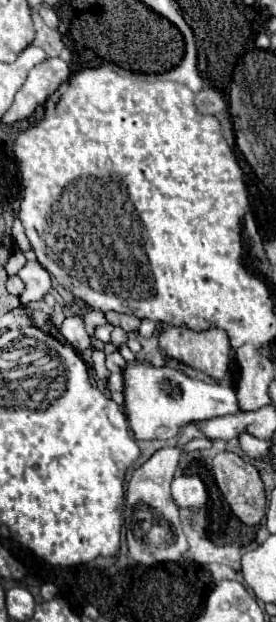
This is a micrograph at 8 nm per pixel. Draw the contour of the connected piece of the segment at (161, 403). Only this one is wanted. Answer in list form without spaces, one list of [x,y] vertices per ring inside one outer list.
[[[140,361],[126,367],[124,403],[128,407],[128,425],[136,439],[170,439],[188,423],[240,411],[234,387],[222,383],[204,383],[186,377],[178,369],[154,367]]]

